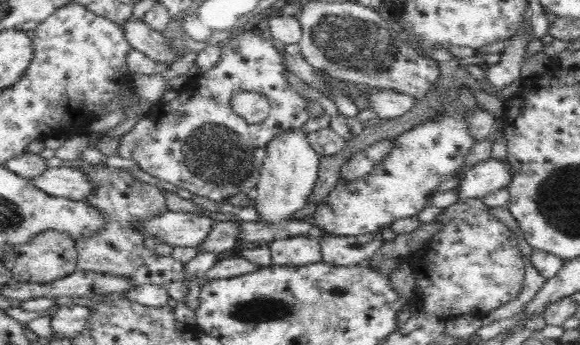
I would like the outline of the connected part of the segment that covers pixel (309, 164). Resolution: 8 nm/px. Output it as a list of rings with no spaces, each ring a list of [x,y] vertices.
[[[303,128],[282,132],[267,145],[267,158],[253,190],[256,193],[253,208],[262,222],[278,224],[282,220],[290,221],[292,214],[297,214],[298,210],[308,204],[308,198],[318,180],[321,157],[312,150]]]

